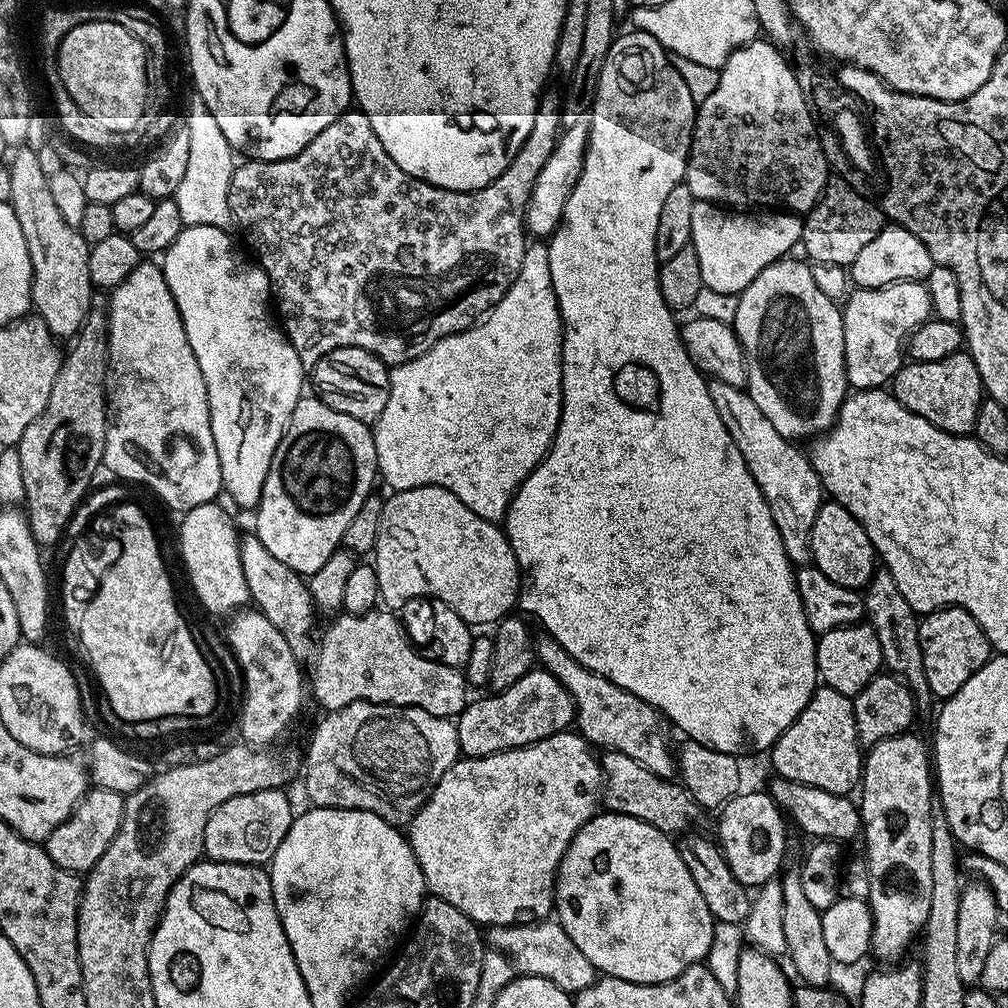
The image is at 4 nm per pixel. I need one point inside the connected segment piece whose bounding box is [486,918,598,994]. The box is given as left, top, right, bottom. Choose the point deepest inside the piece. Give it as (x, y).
(543, 949)

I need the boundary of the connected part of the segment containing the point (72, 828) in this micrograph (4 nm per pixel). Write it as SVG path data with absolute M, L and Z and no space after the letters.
M93 787L84 793L84 799L72 811L72 817L62 822L50 833L46 841L48 856L58 866L67 872L77 874L87 873L106 854L106 846L114 842L124 817L124 802L126 796L123 792Z

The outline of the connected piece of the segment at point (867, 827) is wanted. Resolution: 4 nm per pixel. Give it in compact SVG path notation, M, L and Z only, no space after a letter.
M905 734L895 736L894 738L886 738L882 742L878 742L873 748L867 749L866 755L862 760L862 779L858 785L858 807L860 812L860 822L862 825L862 839L868 847L868 856L866 855L866 863L868 873L870 874L870 894L867 903L871 908L872 914L872 941L870 952L876 955L880 960L892 960L888 962L896 962L896 959L903 954L908 948L908 943L912 939L917 939L918 933L923 929L924 923L928 920L928 915L932 909L932 891L934 890L934 878L932 877L932 841L934 833L932 830L932 817L934 809L932 809L932 796L934 800L934 772L930 767L930 752L924 749L924 744L918 737L913 734Z

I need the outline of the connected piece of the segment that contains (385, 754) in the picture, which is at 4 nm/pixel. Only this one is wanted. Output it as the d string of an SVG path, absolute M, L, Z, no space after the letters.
M359 700L350 706L339 708L337 712L328 712L325 717L312 732L312 741L308 744L308 765L304 768L304 792L317 808L357 808L380 816L386 824L407 826L412 823L416 809L422 807L436 789L436 783L440 781L442 774L446 774L446 770L450 770L450 766L456 763L461 755L455 723L447 716L435 716L421 708L403 708L397 704L375 704L369 700Z

